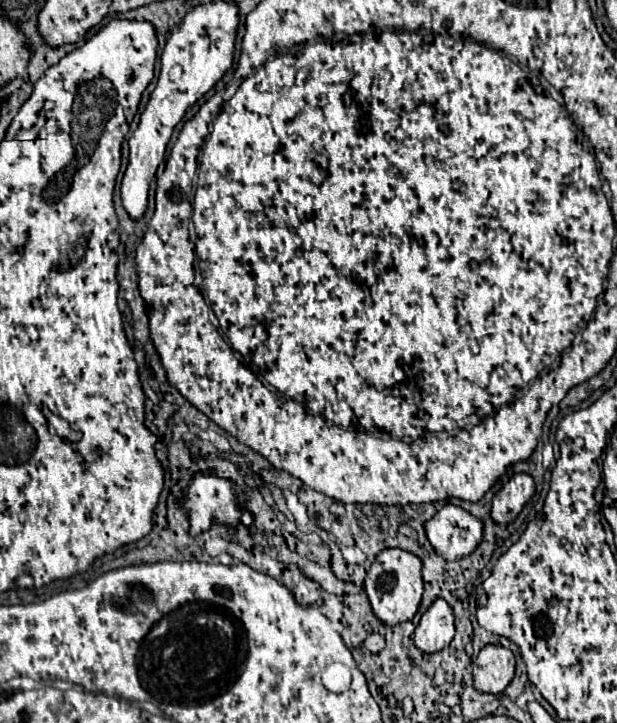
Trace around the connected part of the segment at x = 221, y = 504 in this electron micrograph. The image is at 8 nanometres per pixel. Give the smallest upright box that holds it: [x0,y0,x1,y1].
[181,475,253,535]

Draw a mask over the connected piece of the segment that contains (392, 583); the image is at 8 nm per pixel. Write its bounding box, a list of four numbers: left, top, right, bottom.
[363,549,423,627]

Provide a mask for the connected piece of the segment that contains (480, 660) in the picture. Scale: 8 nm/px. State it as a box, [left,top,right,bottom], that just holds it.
[473,645,515,693]

